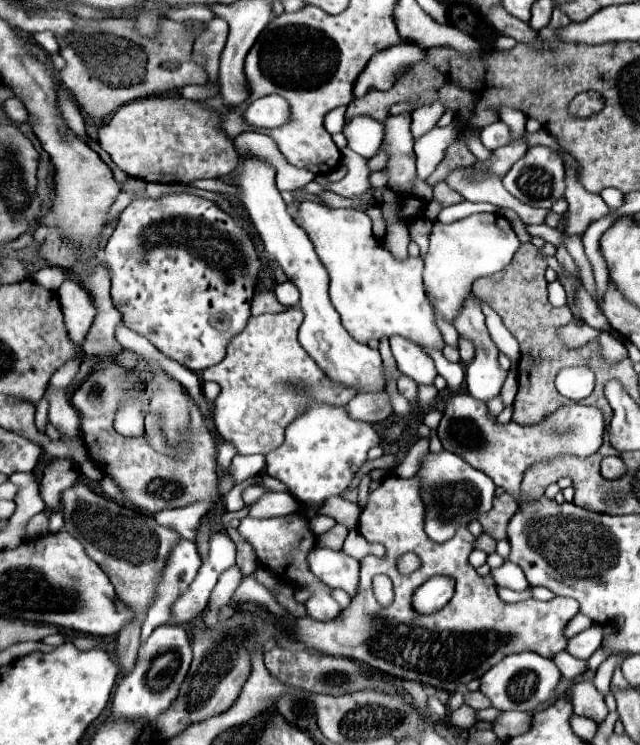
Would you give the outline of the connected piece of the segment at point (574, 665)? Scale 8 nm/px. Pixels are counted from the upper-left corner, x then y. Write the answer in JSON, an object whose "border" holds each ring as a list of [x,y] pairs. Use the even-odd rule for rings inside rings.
{"border":[[[565,651],[565,653],[557,653],[557,655],[553,657],[553,661],[555,661],[557,669],[561,671],[561,675],[563,675],[565,679],[573,679],[573,677],[581,675],[581,673],[587,669],[587,663],[585,663],[585,661],[575,659],[575,657],[569,655],[567,651]]]}

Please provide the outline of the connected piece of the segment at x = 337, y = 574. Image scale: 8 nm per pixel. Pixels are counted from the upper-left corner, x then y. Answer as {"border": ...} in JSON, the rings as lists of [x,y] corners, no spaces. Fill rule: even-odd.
{"border":[[[315,547],[309,553],[309,569],[329,587],[341,587],[351,597],[355,595],[359,583],[359,561],[343,551],[333,551],[327,547]]]}

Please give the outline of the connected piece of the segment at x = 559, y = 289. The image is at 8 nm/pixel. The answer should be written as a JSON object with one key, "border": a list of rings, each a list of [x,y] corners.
{"border":[[[555,279],[553,283],[549,283],[549,301],[553,303],[553,305],[565,305],[567,303],[567,297],[565,297],[565,289],[563,289],[563,285]]]}

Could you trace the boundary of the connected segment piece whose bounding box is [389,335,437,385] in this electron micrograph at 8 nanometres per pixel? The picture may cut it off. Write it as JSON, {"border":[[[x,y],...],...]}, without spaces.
{"border":[[[391,335],[391,353],[399,365],[399,371],[415,379],[419,385],[431,385],[437,371],[433,359],[413,341],[407,341],[399,335]]]}

